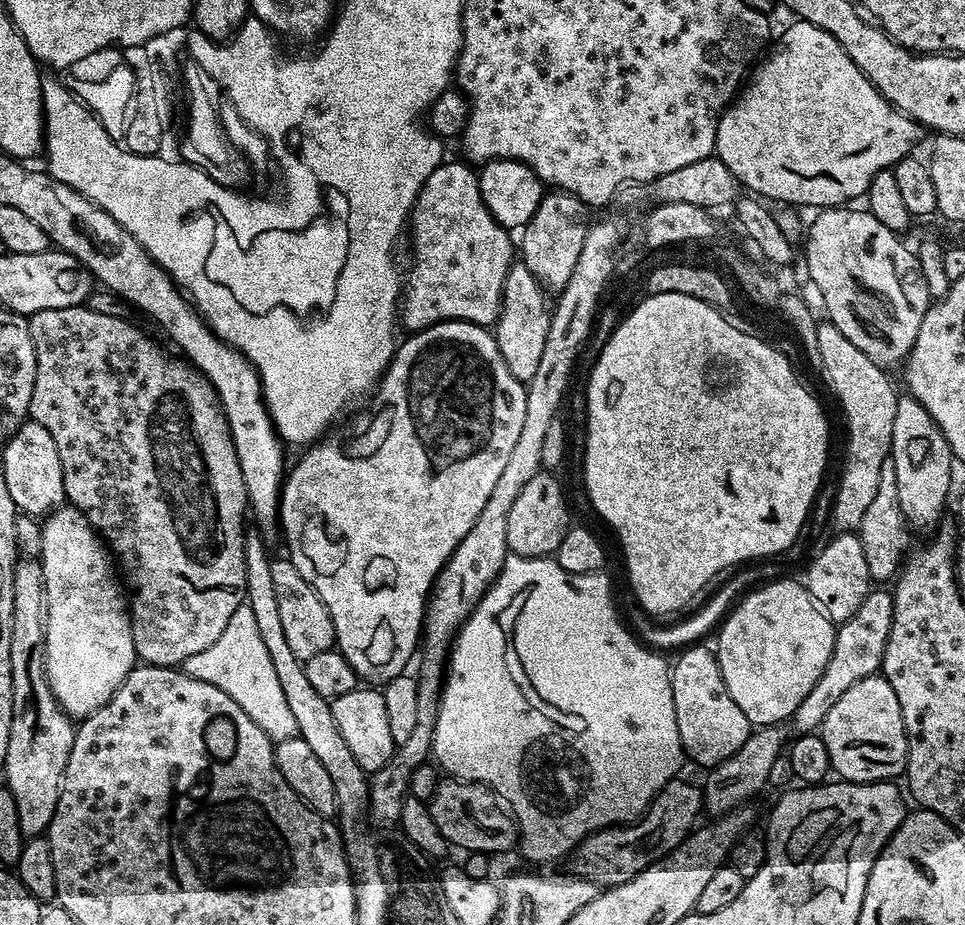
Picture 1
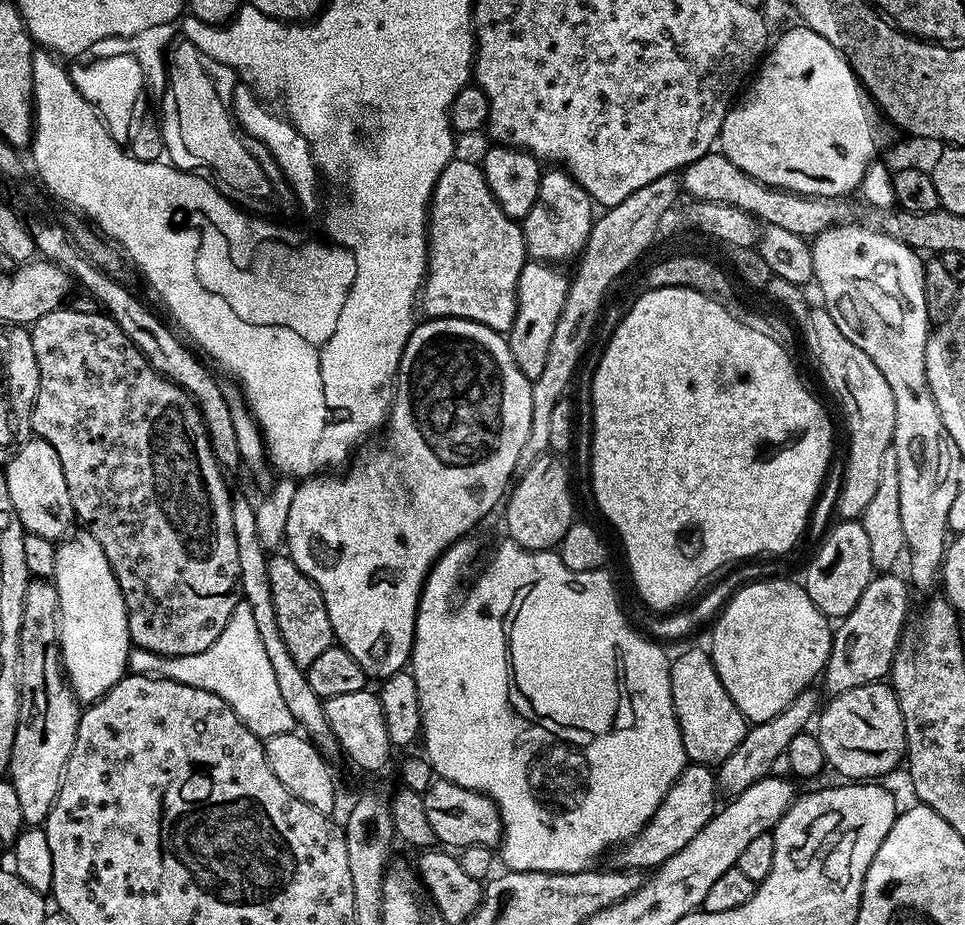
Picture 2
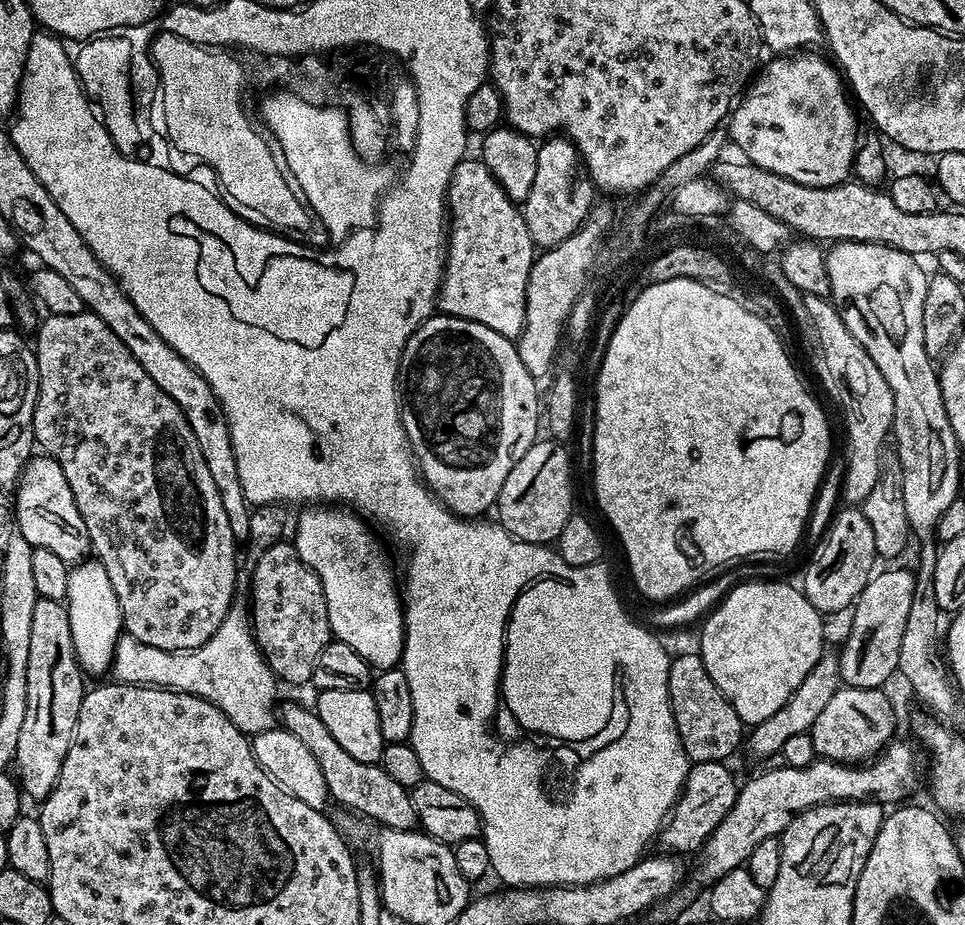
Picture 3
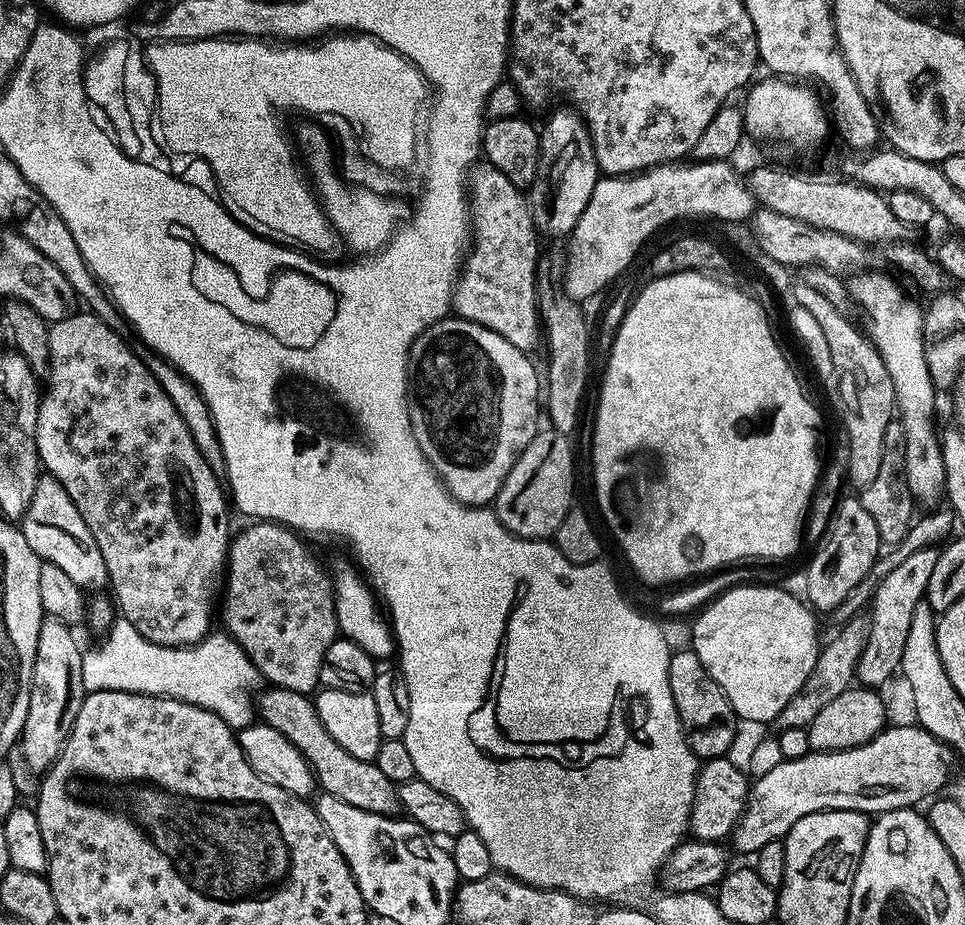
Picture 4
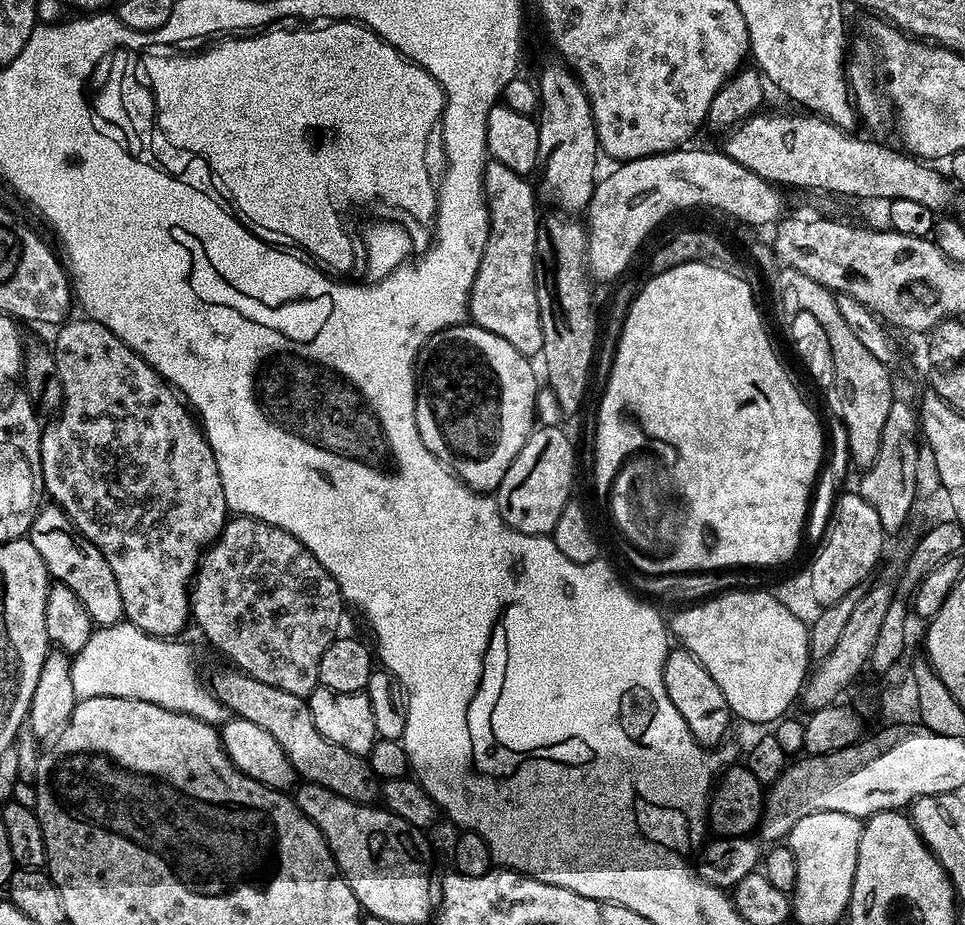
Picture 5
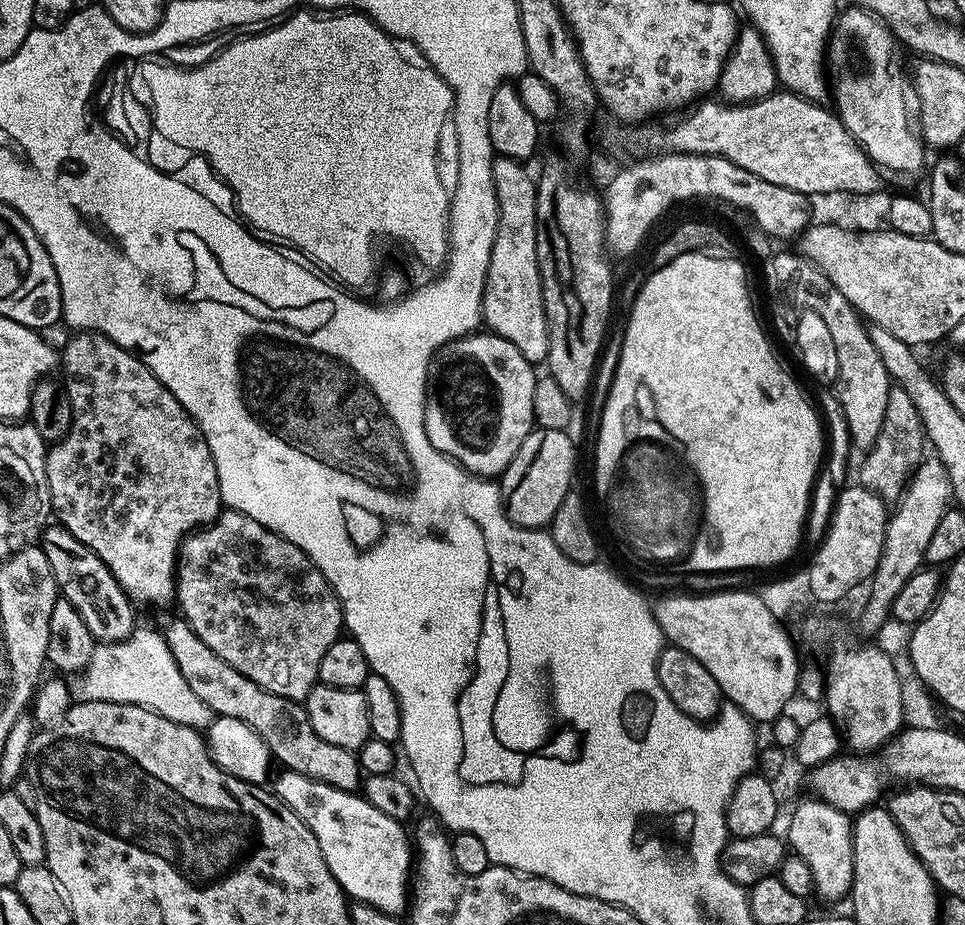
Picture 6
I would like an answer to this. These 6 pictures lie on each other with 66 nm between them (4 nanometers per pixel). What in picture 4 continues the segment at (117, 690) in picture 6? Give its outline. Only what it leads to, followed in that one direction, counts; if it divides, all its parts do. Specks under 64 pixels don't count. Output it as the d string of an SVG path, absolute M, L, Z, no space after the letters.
M123 618L117 619L106 635L104 645L97 652L83 653L85 693L122 690L141 692L143 696L169 696L171 700L197 704L213 712L234 730L249 728L254 723L254 697L261 687L262 677L239 642L231 636L209 634L199 644L167 648L138 634Z

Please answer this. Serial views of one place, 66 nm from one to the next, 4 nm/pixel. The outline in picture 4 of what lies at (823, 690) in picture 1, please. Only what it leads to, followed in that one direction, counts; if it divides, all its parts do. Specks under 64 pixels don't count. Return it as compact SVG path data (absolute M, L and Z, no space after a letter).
M935 547L923 548L906 562L898 562L894 570L881 575L880 585L872 596L872 616L867 617L868 637L866 646L862 646L862 654L858 658L856 680L863 687L879 689L893 675L899 673L902 662L902 649L906 646L906 637L910 634L910 622L914 619L914 610L925 599L930 574L934 574L934 562L938 562L939 551Z

